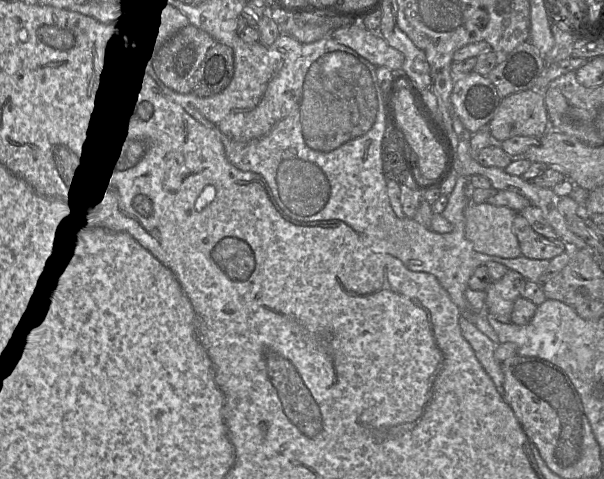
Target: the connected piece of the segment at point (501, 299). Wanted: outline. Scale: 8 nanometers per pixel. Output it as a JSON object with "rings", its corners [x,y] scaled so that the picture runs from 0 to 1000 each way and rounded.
{"rings":[[[841,562],[828,585],[815,589],[803,605],[808,653],[829,674],[848,674],[849,637],[864,620],[871,587],[861,570]]]}

